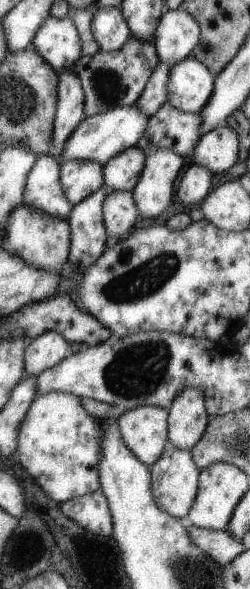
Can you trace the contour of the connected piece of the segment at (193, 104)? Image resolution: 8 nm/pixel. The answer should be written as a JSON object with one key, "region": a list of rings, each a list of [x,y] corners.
{"region":[[[193,56],[170,67],[166,79],[166,104],[185,113],[197,113],[210,98],[214,77]]]}

